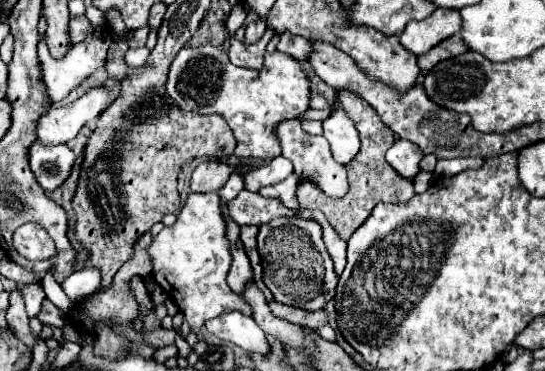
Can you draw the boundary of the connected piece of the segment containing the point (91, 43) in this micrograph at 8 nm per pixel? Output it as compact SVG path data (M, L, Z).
M106 31L102 34L92 34L87 37L83 42L74 44L69 50L69 53L61 59L53 59L49 52L45 39L42 39L37 46L37 53L41 59L41 69L43 69L43 79L47 83L49 89L49 97L53 103L63 101L71 89L75 89L85 77L89 77L93 71L97 71L104 66L108 49L113 42L110 33Z

